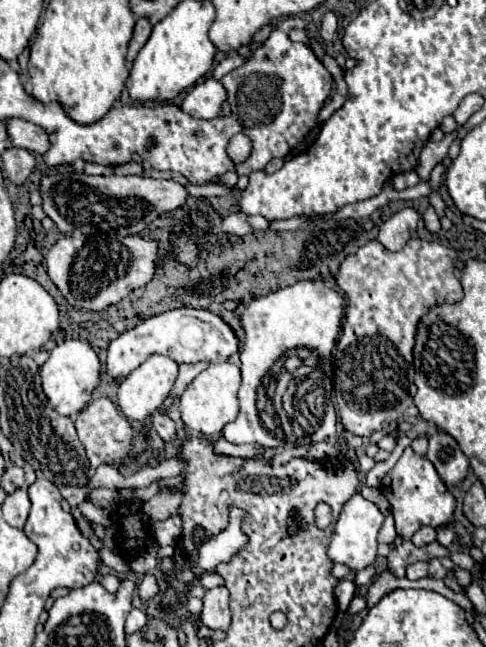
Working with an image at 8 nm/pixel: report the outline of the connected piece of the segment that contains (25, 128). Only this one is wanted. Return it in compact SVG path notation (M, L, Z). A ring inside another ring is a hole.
M6 118L6 130L12 146L20 146L38 154L44 154L50 146L46 130L32 122L20 118Z

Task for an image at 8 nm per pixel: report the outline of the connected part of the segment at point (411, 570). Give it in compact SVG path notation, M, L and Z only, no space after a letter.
M416 562L416 564L410 564L406 568L406 578L410 578L410 580L418 580L424 576L428 576L428 564L426 562Z

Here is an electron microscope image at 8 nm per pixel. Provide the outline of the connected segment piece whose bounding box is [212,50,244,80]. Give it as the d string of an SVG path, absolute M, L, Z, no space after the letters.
M232 50L232 52L228 52L228 54L216 64L216 68L214 68L214 72L212 72L212 78L220 80L222 76L226 76L228 72L232 72L234 68L238 68L238 66L242 66L242 64L244 64L244 58L238 56L238 54Z

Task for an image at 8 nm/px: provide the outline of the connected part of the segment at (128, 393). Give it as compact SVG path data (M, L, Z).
M150 356L118 386L118 406L128 420L148 418L168 396L178 376L178 364L166 356Z

